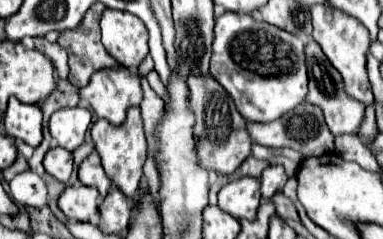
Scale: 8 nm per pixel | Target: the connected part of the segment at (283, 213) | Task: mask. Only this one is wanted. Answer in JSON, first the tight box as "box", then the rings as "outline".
{"box":[269,192,299,220],"outline":[[[279,192],[279,194],[271,196],[269,200],[275,204],[275,212],[277,212],[277,214],[279,214],[283,220],[299,220],[297,210],[295,210],[293,202],[291,202],[287,196],[283,196],[283,194]]]}

